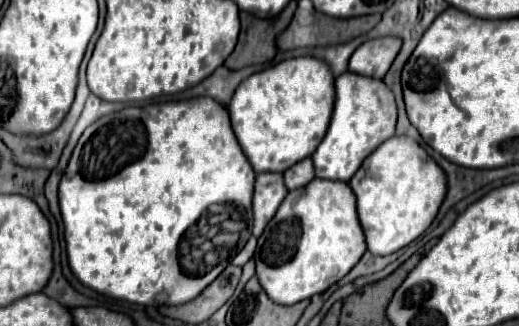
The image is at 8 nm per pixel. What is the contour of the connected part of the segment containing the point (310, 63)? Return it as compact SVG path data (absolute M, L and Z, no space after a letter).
M293 57L247 77L229 103L235 137L255 173L283 173L309 157L325 137L333 113L333 73L317 57Z

